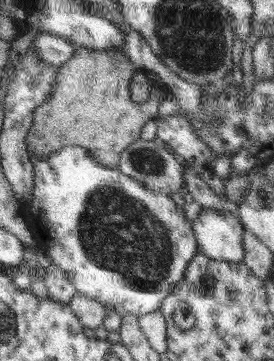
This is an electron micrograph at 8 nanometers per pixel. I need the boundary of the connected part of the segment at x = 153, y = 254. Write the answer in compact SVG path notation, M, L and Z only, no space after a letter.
M79 145L64 146L57 150L56 153L42 159L31 155L30 161L34 166L34 185L29 200L20 203L20 215L23 216L23 219L29 225L29 229L32 230L37 246L43 254L51 258L52 264L61 267L68 274L68 277L71 278L71 283L76 289L76 293L97 299L103 305L111 304L116 312L121 315L131 313L139 316L157 310L161 306L163 299L169 296L169 294L173 294L177 284L185 278L185 269L189 262L191 262L191 258L200 253L197 239L193 235L192 221L187 220L182 207L179 207L168 194L151 190L137 179L123 174L118 168L103 166L100 162L97 162L97 159L92 154L89 154L87 149Z

